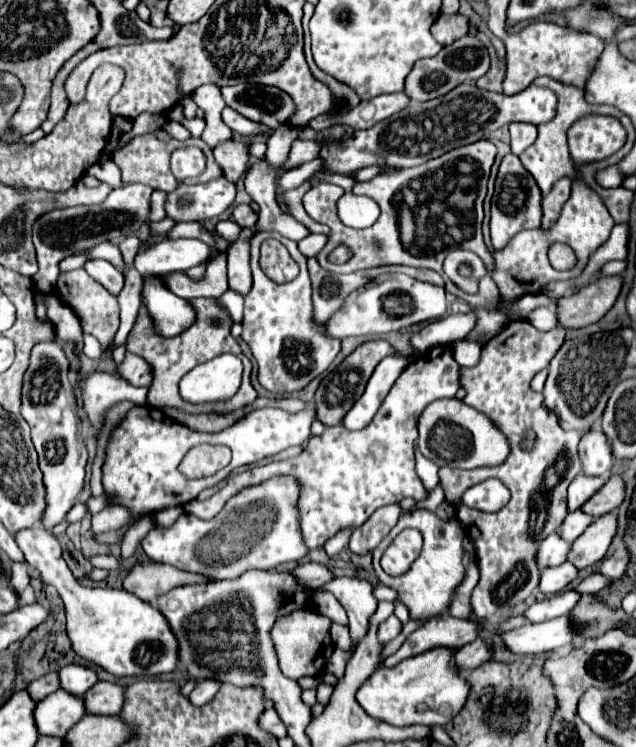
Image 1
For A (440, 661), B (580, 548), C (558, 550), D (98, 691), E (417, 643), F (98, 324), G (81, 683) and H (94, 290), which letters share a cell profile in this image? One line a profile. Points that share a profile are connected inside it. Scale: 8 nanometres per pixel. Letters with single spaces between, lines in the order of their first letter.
A
B
C
D
E
F H
G

